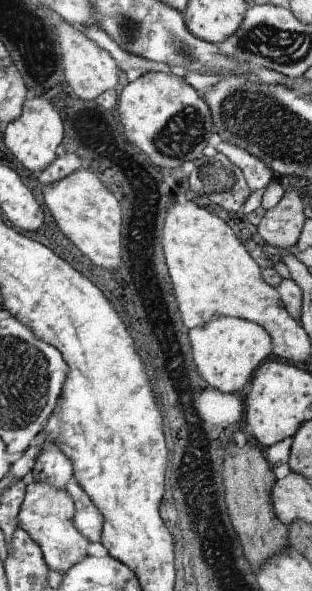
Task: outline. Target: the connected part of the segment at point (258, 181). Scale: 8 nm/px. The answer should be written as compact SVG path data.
M221 141L216 146L216 150L218 153L226 155L234 165L242 170L251 192L266 187L273 180L272 169L262 159L258 159L250 151L244 151L237 144Z

